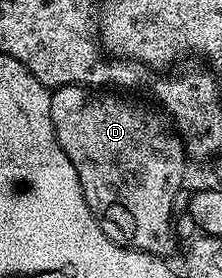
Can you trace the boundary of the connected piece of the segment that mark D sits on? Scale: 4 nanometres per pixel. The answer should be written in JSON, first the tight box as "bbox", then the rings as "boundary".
{"bbox":[50,85,184,259],"boundary":[[[67,85],[55,90],[52,93],[50,119],[54,123],[56,138],[62,151],[66,151],[66,159],[74,163],[74,171],[78,171],[78,179],[86,195],[86,203],[105,235],[127,249],[151,253],[161,259],[171,258],[171,253],[178,248],[174,210],[177,208],[176,196],[184,185],[184,142],[159,112],[151,113],[112,93],[115,92],[97,91],[82,85]]]}

